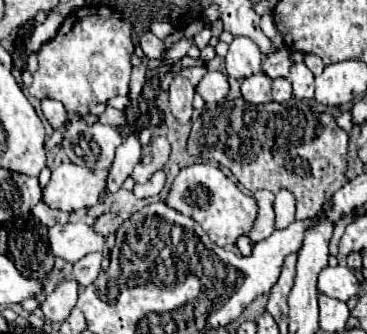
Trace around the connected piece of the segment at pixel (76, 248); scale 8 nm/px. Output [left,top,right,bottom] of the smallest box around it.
[49,222,105,262]

